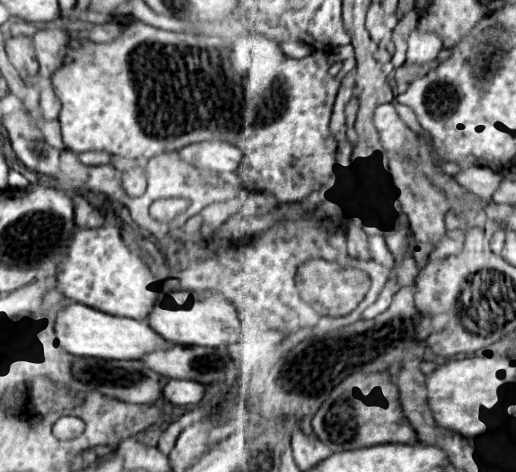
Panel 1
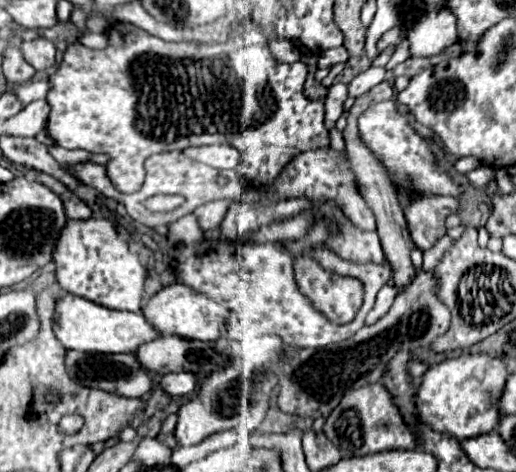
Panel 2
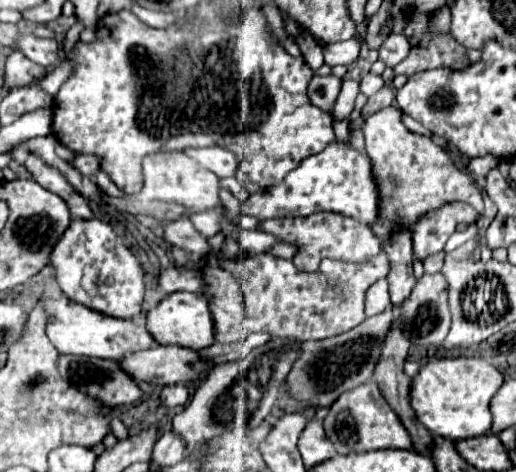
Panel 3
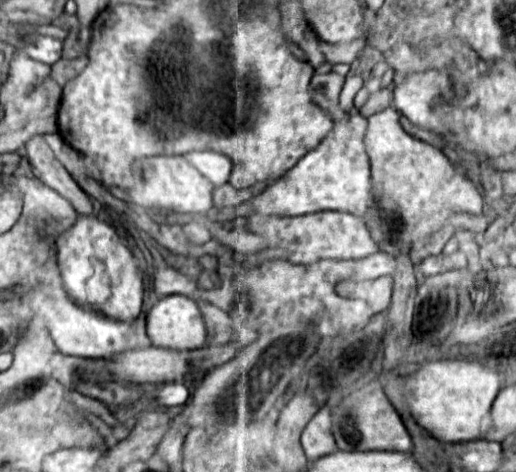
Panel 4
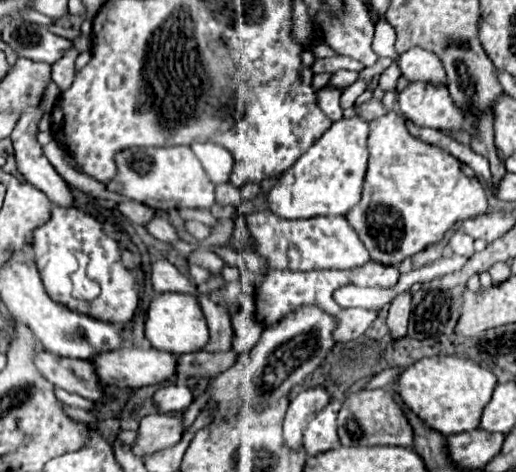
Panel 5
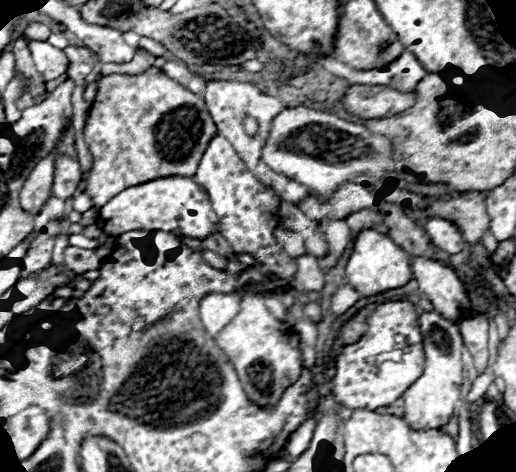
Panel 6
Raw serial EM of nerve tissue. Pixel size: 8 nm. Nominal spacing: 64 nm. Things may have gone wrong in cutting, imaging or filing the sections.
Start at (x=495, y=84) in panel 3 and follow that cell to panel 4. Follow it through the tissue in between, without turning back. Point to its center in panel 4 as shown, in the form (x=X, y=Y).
(x=496, y=116)

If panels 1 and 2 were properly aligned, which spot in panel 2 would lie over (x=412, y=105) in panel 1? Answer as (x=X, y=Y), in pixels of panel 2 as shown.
(x=413, y=102)

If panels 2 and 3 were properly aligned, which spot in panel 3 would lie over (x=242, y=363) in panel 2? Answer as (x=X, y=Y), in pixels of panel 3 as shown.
(x=240, y=366)

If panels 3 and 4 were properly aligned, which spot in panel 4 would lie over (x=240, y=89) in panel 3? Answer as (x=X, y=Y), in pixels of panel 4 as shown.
(x=235, y=88)

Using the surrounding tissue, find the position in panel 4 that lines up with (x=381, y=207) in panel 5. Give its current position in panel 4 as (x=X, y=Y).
(x=385, y=202)

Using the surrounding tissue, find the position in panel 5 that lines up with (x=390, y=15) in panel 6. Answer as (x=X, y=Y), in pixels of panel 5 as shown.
(x=378, y=452)

